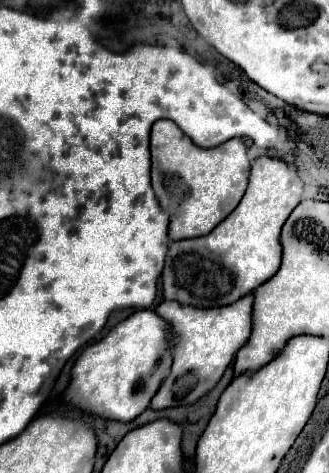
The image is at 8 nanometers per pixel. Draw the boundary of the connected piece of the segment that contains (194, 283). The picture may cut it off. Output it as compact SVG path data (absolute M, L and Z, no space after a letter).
M259 156L239 206L211 234L171 242L163 270L165 298L197 308L227 306L267 282L281 266L281 226L301 202L301 194L303 182L295 166Z

